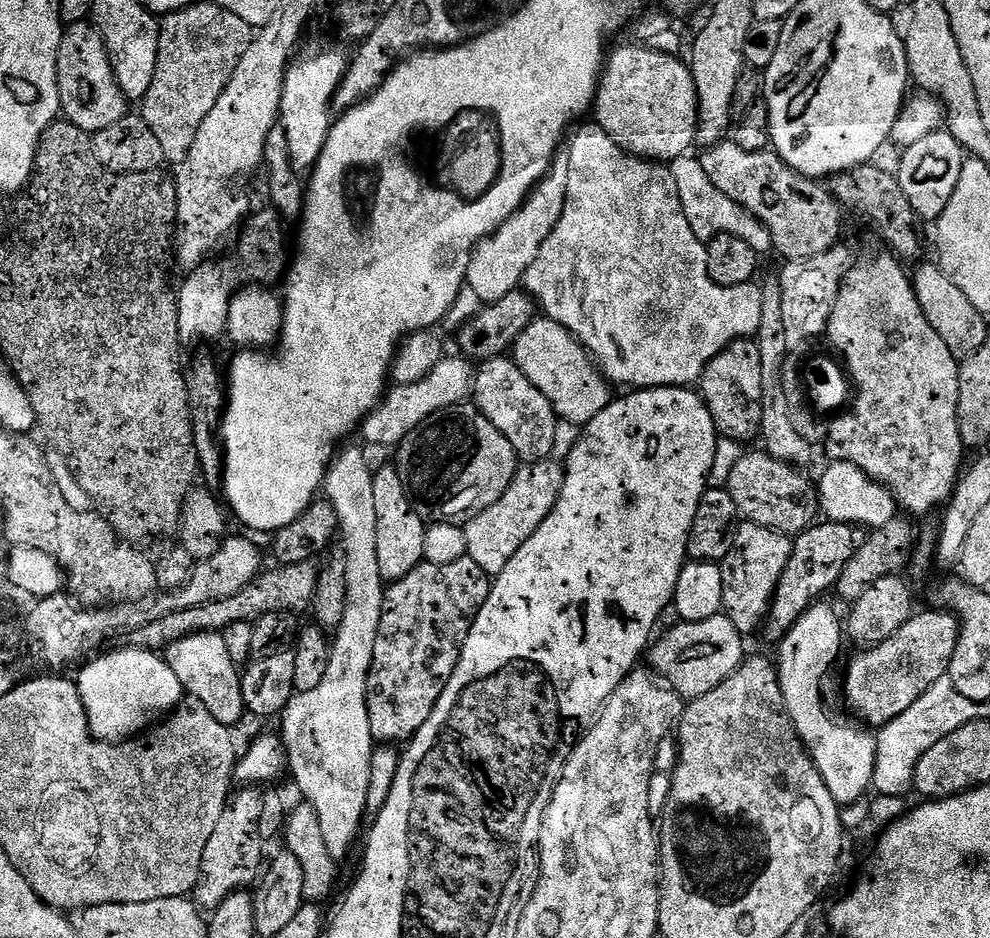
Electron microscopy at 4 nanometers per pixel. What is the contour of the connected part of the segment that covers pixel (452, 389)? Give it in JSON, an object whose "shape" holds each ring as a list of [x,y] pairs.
{"shape":[[[445,358],[422,382],[393,387],[380,407],[363,421],[362,433],[364,432],[365,438],[372,444],[399,446],[415,428],[420,427],[431,416],[453,404],[465,403],[474,392],[474,364],[467,358],[459,359]]]}

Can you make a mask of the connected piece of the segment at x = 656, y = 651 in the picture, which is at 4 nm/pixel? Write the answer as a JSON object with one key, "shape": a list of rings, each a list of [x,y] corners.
{"shape":[[[726,614],[693,624],[681,622],[678,627],[667,629],[663,635],[660,641],[657,639],[651,645],[651,667],[657,677],[667,681],[688,702],[698,699],[702,694],[710,694],[710,690],[726,682],[726,678],[730,678],[730,674],[734,674],[734,670],[738,670],[746,659],[745,637]]]}

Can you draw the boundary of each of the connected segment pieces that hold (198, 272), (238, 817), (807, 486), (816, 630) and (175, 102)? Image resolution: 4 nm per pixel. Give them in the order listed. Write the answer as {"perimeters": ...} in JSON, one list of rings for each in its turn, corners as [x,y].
{"perimeters":[[[[265,206],[257,216],[252,214],[247,217],[246,223],[239,233],[240,240],[244,243],[240,248],[241,265],[212,265],[212,262],[205,262],[187,275],[189,277],[185,280],[184,285],[179,285],[178,288],[180,301],[178,326],[180,327],[181,341],[216,340],[220,335],[223,337],[228,327],[230,304],[233,296],[240,291],[241,282],[272,282],[268,280],[276,280],[279,276],[281,279],[286,268],[284,227],[286,227],[284,217],[275,208]]],[[[244,786],[241,789],[231,797],[228,808],[218,820],[218,830],[214,830],[214,838],[208,843],[200,867],[200,880],[194,889],[194,899],[204,910],[215,910],[222,902],[226,902],[226,898],[230,898],[230,894],[251,889],[266,864],[265,841],[260,834],[265,793],[256,786]]],[[[757,450],[757,452],[750,453],[749,456],[742,457],[733,466],[732,473],[728,476],[726,490],[734,498],[741,517],[747,523],[766,526],[775,532],[783,532],[789,538],[795,538],[817,523],[818,517],[822,512],[817,485],[804,472],[807,471],[801,470],[797,465],[787,464],[778,458],[768,455],[763,450]]],[[[816,606],[805,612],[788,635],[779,641],[778,671],[784,701],[792,716],[796,733],[804,741],[812,761],[818,766],[830,794],[837,804],[843,806],[861,801],[870,792],[872,779],[876,774],[878,740],[873,733],[872,736],[868,733],[871,731],[867,727],[858,728],[854,723],[840,718],[824,697],[828,675],[840,660],[840,647],[846,641],[846,628],[841,617],[840,620],[836,617],[834,609],[820,607]]],[[[213,2],[207,4],[189,3],[188,7],[169,12],[160,20],[160,49],[158,50],[158,66],[154,74],[154,82],[142,101],[144,121],[158,134],[158,142],[162,142],[165,161],[169,165],[183,165],[194,146],[194,138],[198,138],[198,130],[202,122],[214,110],[214,102],[222,98],[222,90],[230,82],[238,62],[242,62],[242,54],[248,52],[252,45],[254,28],[248,25],[237,14],[223,9]]]]}

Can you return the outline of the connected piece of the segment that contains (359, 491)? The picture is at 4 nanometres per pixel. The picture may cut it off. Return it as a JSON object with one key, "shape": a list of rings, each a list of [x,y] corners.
{"shape":[[[348,448],[339,453],[328,467],[322,492],[332,501],[340,518],[339,535],[344,536],[342,554],[347,557],[346,614],[339,628],[335,631],[332,645],[330,666],[326,669],[326,678],[314,690],[296,692],[282,713],[284,732],[282,743],[286,753],[286,762],[290,772],[296,775],[296,784],[304,791],[303,799],[311,804],[322,822],[322,834],[333,849],[348,848],[360,836],[360,823],[368,812],[370,794],[370,772],[374,741],[370,730],[368,713],[368,675],[374,662],[374,650],[378,642],[378,630],[382,622],[384,593],[386,582],[378,562],[378,505],[374,502],[374,468],[368,465],[364,452],[360,448]]]}

